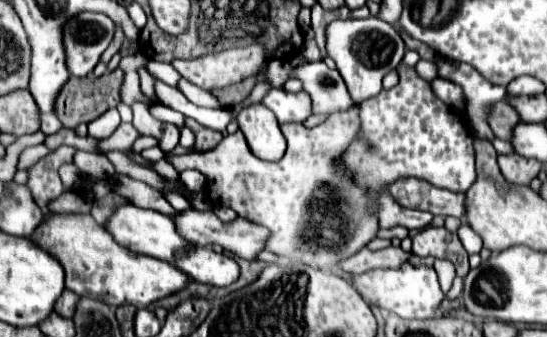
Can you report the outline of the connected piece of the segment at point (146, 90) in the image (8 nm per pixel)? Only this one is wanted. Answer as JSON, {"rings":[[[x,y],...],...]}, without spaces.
{"rings":[[[140,67],[138,73],[140,75],[140,85],[143,94],[153,103],[159,103],[154,90],[154,78],[145,67]]]}

